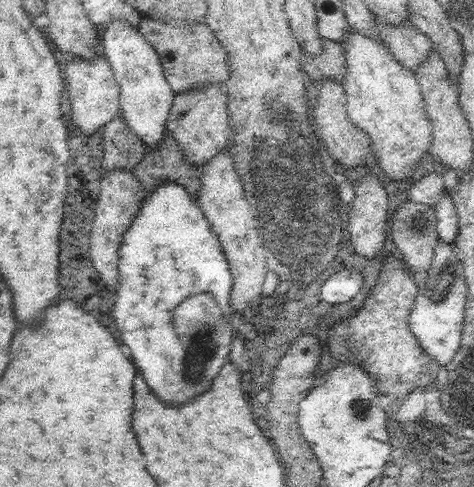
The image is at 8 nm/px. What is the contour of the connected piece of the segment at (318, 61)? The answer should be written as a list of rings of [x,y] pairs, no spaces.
[[[322,38],[322,51],[316,56],[308,56],[302,49],[301,68],[306,73],[308,81],[315,86],[319,86],[327,78],[335,78],[335,81],[342,83],[347,75],[343,54],[344,48],[341,43]]]

